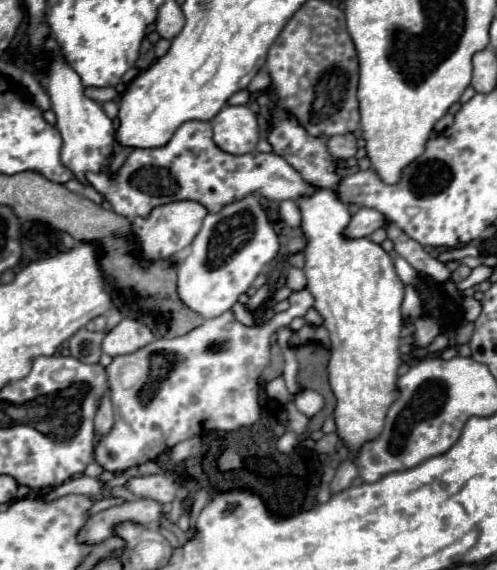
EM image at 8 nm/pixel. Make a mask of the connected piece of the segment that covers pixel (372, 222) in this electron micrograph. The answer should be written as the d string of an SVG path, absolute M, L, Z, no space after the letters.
M361 208L353 218L351 224L345 230L347 238L363 238L369 236L371 232L375 232L377 228L381 228L385 224L385 216L379 214L379 210L375 208Z

